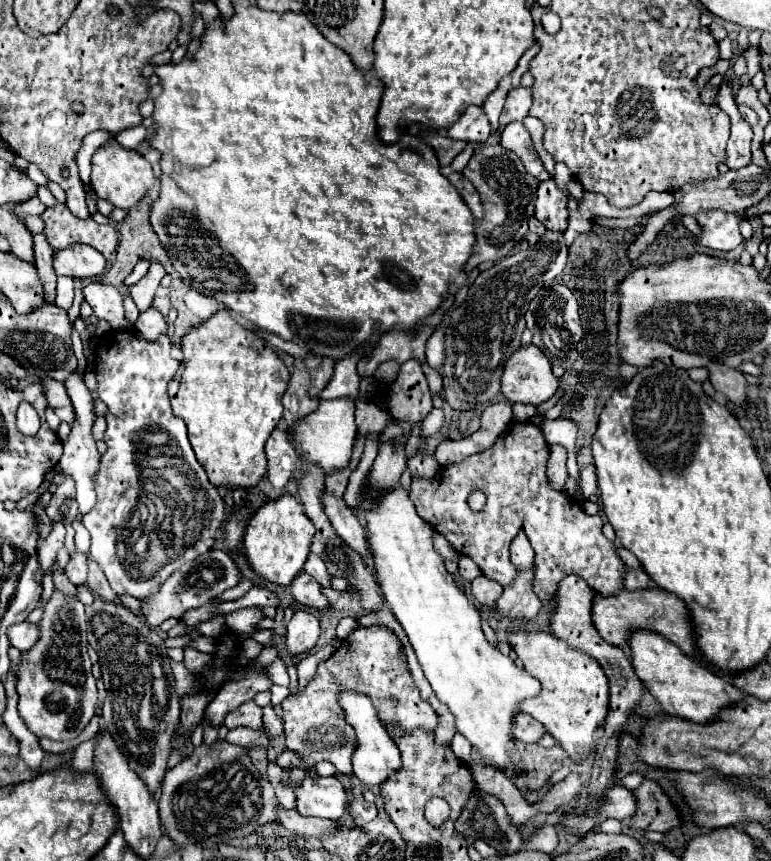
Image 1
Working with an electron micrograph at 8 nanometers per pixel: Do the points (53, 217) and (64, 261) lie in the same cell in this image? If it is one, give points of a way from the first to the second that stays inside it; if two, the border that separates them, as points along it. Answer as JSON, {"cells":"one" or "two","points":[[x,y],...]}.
{"cells":"two","points":[[54,253],[81,243],[88,244],[90,247],[98,250],[110,261]]}

